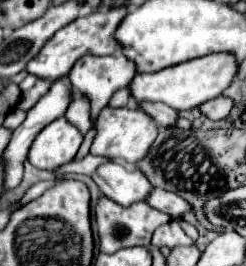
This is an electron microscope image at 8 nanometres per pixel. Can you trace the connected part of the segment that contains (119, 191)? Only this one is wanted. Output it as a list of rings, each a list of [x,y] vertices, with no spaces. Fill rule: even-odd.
[[[111,160],[105,166],[99,166],[93,174],[93,180],[99,184],[103,194],[115,200],[121,206],[131,206],[133,202],[145,202],[153,186],[141,170],[127,170],[119,162]]]

